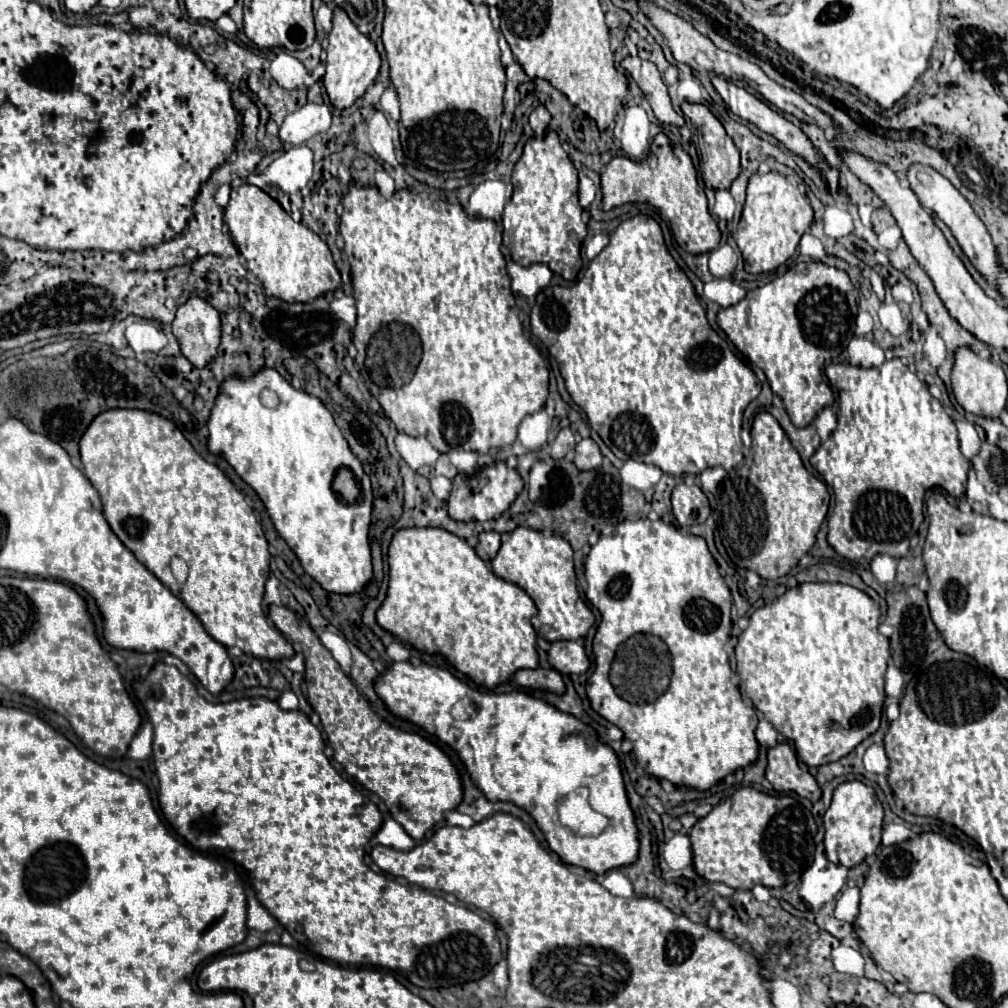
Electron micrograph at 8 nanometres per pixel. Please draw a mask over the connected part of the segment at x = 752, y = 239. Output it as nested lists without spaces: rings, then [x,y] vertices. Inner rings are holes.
[[[769,172],[769,174],[753,174],[747,186],[747,200],[743,206],[743,214],[737,226],[737,246],[745,260],[745,270],[749,274],[771,272],[787,262],[801,240],[801,236],[809,230],[813,222],[813,208],[809,198],[801,194],[793,184],[785,180],[785,176]]]

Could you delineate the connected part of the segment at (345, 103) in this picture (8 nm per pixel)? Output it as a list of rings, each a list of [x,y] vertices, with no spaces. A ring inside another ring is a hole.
[[[335,8],[333,10],[333,30],[329,32],[329,46],[327,46],[327,72],[323,78],[323,86],[329,94],[329,100],[335,108],[343,110],[349,108],[357,98],[361,98],[365,94],[365,90],[369,88],[369,84],[373,84],[375,76],[379,74],[379,66],[381,66],[381,56],[375,48],[375,44],[363,36],[357,26],[349,20],[349,16],[345,14],[345,10]]]

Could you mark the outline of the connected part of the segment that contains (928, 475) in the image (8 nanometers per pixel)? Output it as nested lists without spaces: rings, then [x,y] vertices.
[[[899,358],[867,370],[849,363],[832,363],[824,373],[839,392],[839,422],[833,434],[819,446],[819,452],[811,456],[811,466],[835,492],[835,508],[829,516],[829,546],[839,556],[857,564],[869,564],[875,554],[903,558],[907,556],[911,538],[923,522],[927,488],[941,486],[953,498],[965,494],[971,464],[959,450],[957,428],[941,402],[929,394],[927,384]]]

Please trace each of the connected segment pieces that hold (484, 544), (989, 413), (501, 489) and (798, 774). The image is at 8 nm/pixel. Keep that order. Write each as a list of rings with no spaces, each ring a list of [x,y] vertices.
[[[495,531],[481,532],[478,536],[478,544],[475,546],[475,552],[485,560],[493,560],[502,544],[501,534]]]
[[[959,348],[955,354],[951,386],[957,402],[963,406],[965,412],[985,418],[999,418],[1001,410],[1007,406],[1007,378],[1003,368],[999,364],[993,364],[991,360],[983,360],[969,348]]]
[[[495,462],[493,466],[481,468],[477,474],[467,476],[467,474],[457,474],[453,478],[453,490],[447,500],[449,506],[449,516],[457,522],[485,522],[499,518],[511,504],[513,500],[521,494],[523,490],[523,480],[517,474],[517,470],[509,468],[505,462]]]
[[[777,744],[767,752],[765,778],[777,792],[795,792],[797,796],[803,796],[811,802],[821,798],[821,786],[799,766],[795,750],[789,744]]]

